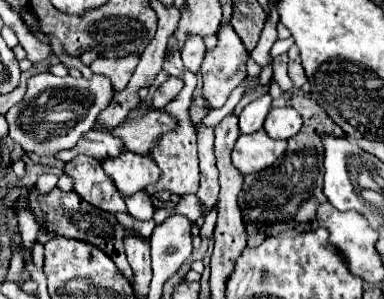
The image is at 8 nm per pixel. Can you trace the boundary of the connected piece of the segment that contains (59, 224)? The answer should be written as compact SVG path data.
M32 187L32 191L28 191L28 207L34 213L36 223L42 231L48 231L48 233L60 235L60 237L78 239L78 241L84 241L84 243L104 249L104 253L116 263L120 273L130 283L134 283L132 267L126 261L126 253L124 253L124 245L122 245L126 229L116 221L116 217L112 213L104 213L102 209L88 205L76 191L60 191L58 187L54 187L50 193L40 193L36 187Z

